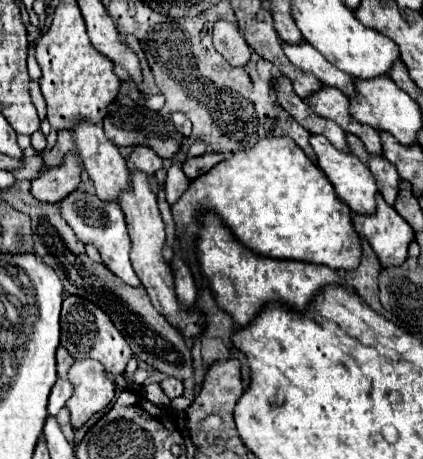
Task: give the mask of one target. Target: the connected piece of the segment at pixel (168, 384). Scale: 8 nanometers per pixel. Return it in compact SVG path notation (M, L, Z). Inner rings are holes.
M164 378L164 380L160 382L160 388L164 390L164 394L166 394L170 400L174 400L174 398L180 396L180 380L176 380L176 378Z

